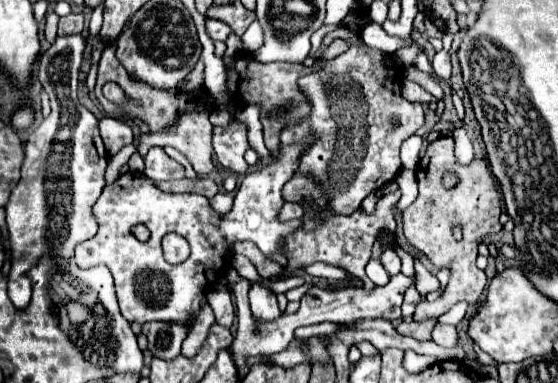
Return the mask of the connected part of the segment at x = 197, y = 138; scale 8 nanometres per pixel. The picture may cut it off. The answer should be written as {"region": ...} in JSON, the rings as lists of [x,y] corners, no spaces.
{"region":[[[201,108],[197,112],[181,116],[173,128],[159,130],[155,134],[143,134],[138,152],[144,157],[151,146],[173,146],[191,162],[199,176],[211,174],[215,166],[211,162],[213,124],[209,122],[209,114],[209,108]]]}

